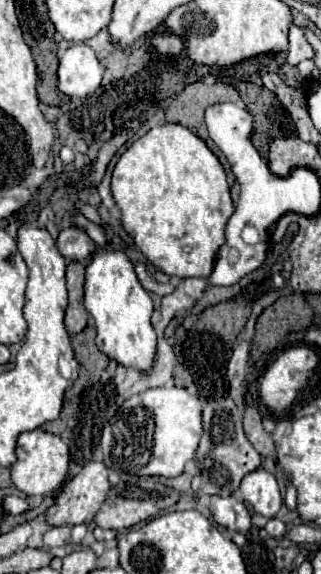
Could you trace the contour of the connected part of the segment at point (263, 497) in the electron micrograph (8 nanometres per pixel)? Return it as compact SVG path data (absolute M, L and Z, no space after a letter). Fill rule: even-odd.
M262 468L248 474L248 478L244 478L244 482L240 486L240 496L246 502L250 502L258 514L262 514L266 518L274 518L282 506L280 488L278 488L274 474L266 472Z

